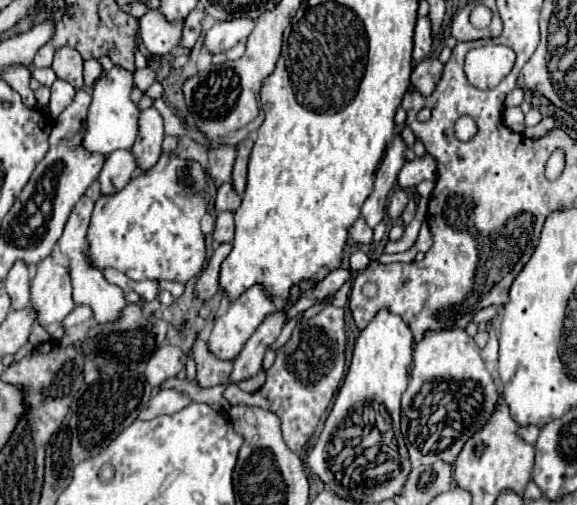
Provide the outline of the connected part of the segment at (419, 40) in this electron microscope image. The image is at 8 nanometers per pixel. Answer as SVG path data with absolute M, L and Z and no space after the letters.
M424 16L424 18L418 18L418 22L416 22L412 58L422 60L430 52L430 46L432 46L432 22L428 16Z

